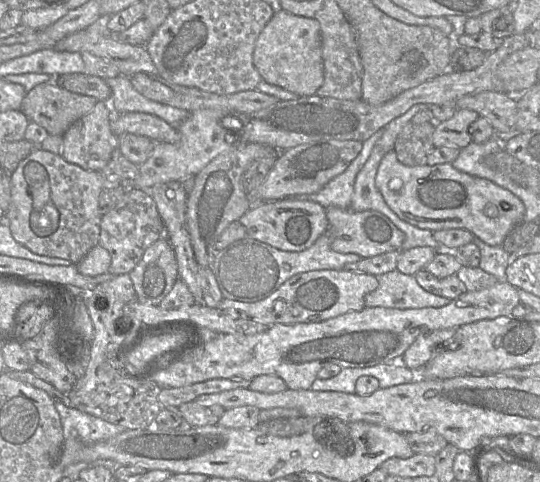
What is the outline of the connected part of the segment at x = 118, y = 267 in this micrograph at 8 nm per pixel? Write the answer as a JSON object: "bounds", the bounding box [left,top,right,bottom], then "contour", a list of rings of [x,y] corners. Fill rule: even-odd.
{"bounds":[99,188,164,276],"contour":[[[126,188],[120,202],[101,218],[99,244],[111,255],[109,272],[115,276],[129,274],[141,260],[145,250],[164,235],[164,223],[150,191]]]}

